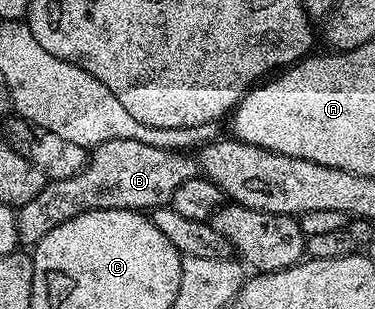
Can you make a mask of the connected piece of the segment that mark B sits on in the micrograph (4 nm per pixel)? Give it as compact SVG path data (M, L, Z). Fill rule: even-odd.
M112 139L102 143L99 149L92 152L85 170L80 174L70 179L46 182L45 188L37 196L19 208L16 212L17 238L22 244L36 245L40 239L47 237L47 233L51 233L51 229L63 225L63 221L84 211L99 211L102 207L118 207L124 211L164 207L188 179L194 178L195 163L194 160L192 163L189 158L188 154L147 145L143 141L135 141L134 139Z

